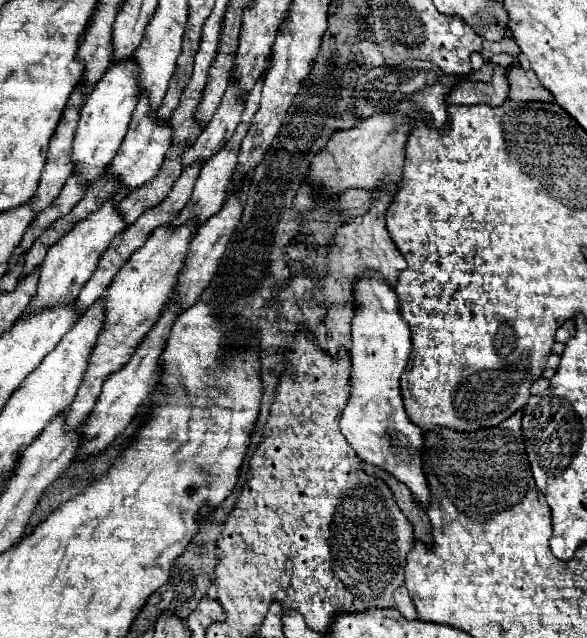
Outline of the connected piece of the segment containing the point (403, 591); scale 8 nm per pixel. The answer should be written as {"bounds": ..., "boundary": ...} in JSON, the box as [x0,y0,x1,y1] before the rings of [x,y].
{"bounds":[394,587,416,621],"boundary":[[[398,587],[394,599],[396,599],[396,609],[398,609],[406,619],[410,619],[410,621],[416,619],[416,609],[414,609],[414,603],[412,603],[406,587]]]}

